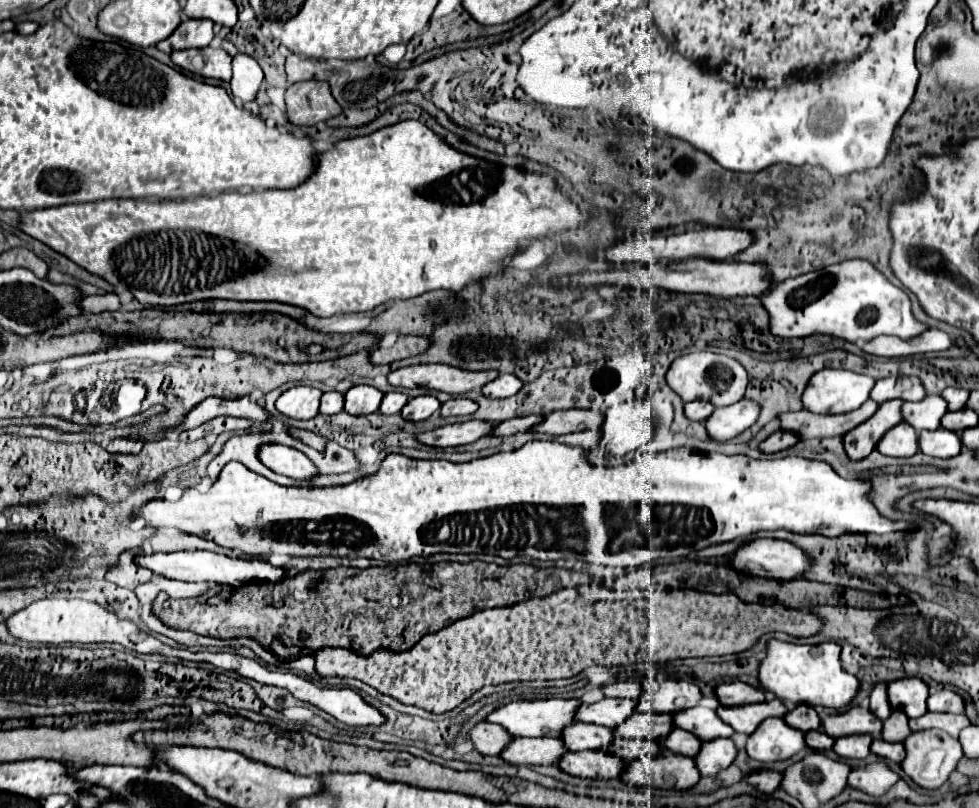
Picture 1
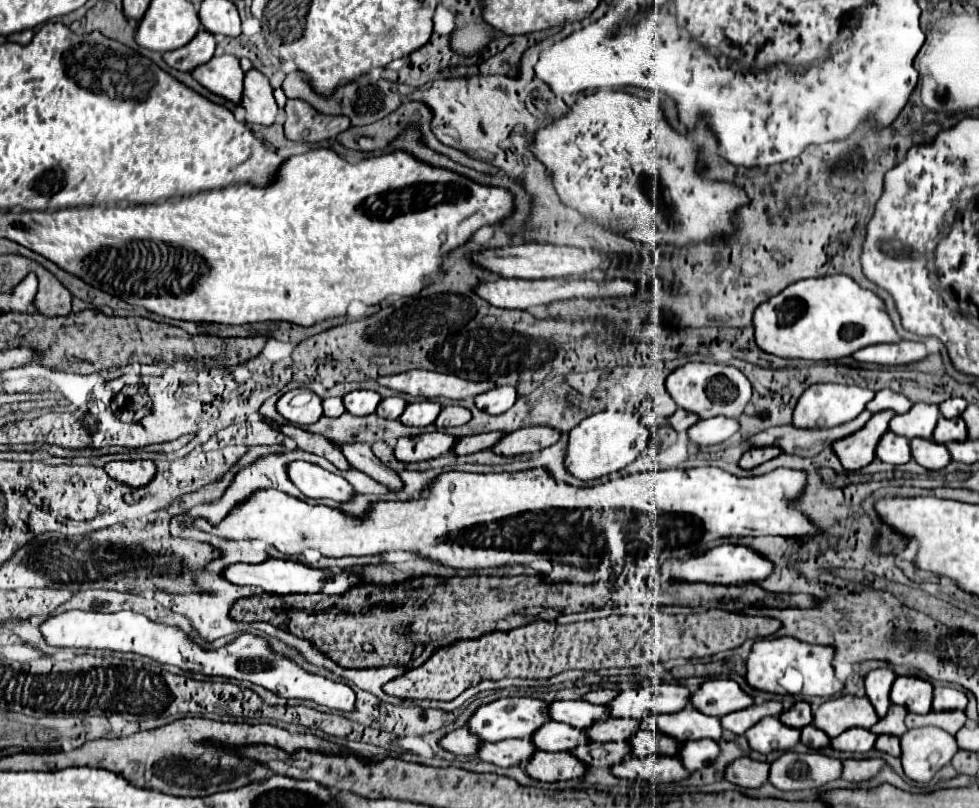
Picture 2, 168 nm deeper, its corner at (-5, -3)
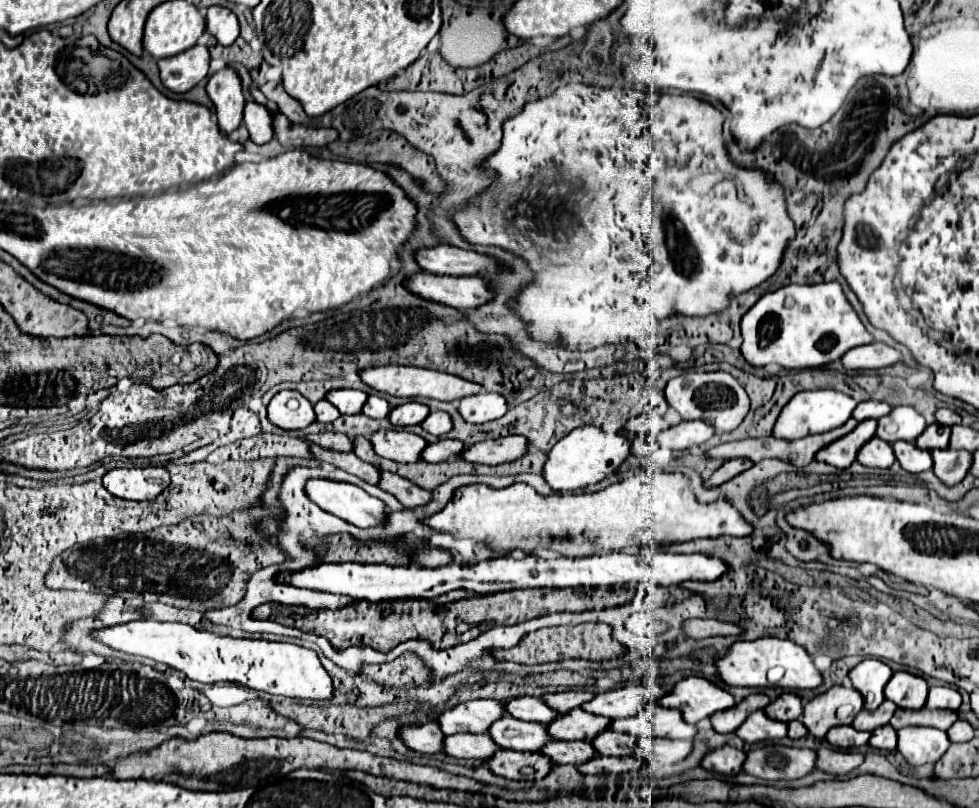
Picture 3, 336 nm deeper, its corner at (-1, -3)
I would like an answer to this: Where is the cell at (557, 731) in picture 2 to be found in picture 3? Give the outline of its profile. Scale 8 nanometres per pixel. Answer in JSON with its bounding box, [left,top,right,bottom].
[488,717,550,751]

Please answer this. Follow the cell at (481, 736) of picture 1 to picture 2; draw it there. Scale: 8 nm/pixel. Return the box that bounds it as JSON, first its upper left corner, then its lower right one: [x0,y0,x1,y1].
[438,727,480,755]

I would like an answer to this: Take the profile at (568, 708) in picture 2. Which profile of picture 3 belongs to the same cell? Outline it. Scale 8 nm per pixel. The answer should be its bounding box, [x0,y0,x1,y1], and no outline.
[506,697,558,723]

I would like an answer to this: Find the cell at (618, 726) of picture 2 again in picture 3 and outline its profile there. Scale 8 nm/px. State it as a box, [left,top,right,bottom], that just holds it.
[548,709,610,741]

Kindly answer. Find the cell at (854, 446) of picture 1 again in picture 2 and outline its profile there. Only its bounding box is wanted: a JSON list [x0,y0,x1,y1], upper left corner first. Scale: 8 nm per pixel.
[832,411,894,471]

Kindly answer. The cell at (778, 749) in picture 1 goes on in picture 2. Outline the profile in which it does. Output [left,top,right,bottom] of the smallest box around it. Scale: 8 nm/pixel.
[746,717,800,753]

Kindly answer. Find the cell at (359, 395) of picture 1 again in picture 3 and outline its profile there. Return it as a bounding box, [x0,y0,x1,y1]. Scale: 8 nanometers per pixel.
[326,389,368,413]

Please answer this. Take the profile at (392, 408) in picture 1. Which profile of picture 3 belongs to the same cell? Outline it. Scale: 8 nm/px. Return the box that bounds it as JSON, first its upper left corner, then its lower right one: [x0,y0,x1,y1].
[362,395,392,419]

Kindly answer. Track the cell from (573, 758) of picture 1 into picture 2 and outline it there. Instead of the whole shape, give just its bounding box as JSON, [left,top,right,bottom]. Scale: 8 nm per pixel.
[522,751,586,781]

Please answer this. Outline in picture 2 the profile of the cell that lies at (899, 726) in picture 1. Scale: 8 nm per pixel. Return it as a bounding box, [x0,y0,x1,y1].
[870,705,906,737]

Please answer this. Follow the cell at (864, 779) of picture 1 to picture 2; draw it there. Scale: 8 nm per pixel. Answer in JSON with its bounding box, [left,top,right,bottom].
[842,757,884,783]

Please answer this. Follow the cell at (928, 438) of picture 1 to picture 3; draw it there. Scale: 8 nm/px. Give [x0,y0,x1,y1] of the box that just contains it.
[894,441,932,473]

